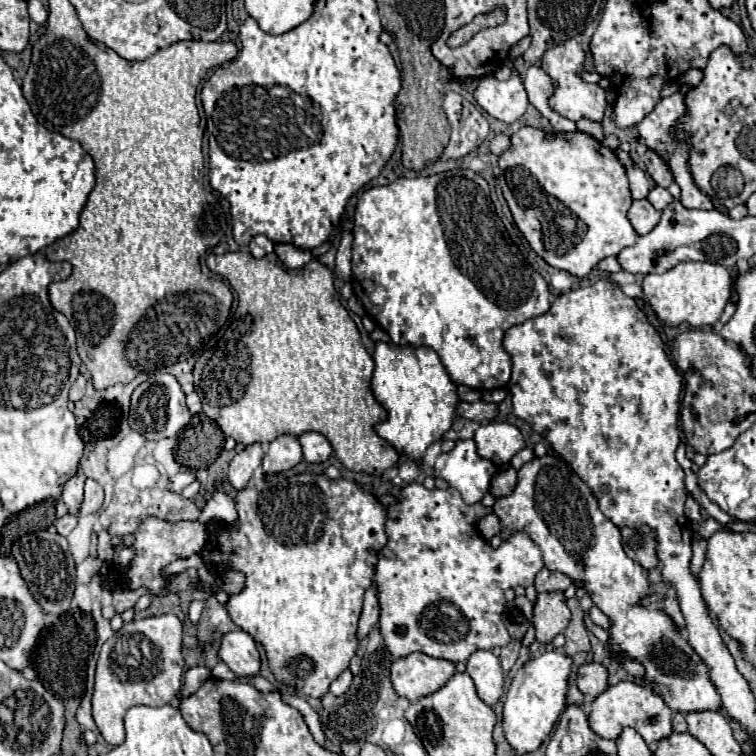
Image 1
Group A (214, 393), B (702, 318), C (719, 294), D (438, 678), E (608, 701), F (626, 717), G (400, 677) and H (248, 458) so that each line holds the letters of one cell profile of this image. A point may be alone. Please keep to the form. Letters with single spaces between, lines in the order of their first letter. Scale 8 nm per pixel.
A
B C
D G
E F
H

